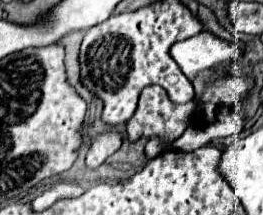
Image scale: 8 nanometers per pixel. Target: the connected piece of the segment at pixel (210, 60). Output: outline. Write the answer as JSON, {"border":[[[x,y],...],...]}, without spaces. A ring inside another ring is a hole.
{"border":[[[199,32],[187,40],[175,42],[169,48],[169,54],[179,64],[183,74],[193,78],[203,70],[229,62],[237,52],[227,40],[221,40],[211,32]]]}

